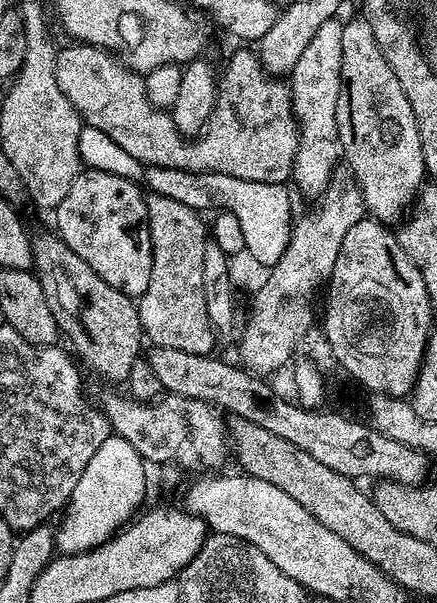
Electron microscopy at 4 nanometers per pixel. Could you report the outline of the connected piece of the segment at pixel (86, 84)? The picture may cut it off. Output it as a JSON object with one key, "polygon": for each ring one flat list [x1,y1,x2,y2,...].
{"polygon":[[78,41,70,44,72,47,60,46,55,52,55,72,57,73,57,85,61,85,61,93,65,93,65,97,69,97,69,101,73,105,73,109,77,109,77,113,83,119,84,124,101,129,102,132,121,145,126,153,135,157,137,161,149,166,165,166,169,169,179,169,185,171,216,171,217,173,228,174,232,177,245,178,247,181,259,182,275,182,286,184,292,178,295,169,295,158,297,157,297,145,299,144,299,123,295,120,295,110,291,104,291,88,282,78,271,75,261,65,258,54,254,50,239,51,227,63,227,68,221,71,217,79,217,94,215,97,215,114,211,120,207,122,207,126,202,132,194,137,182,135,177,129,177,125,171,119,170,114,162,107,155,107,153,101,149,101,147,90,145,89,145,78,138,71,131,71,127,68,126,62,119,63,114,54,105,51,101,47,91,47,87,43]]}

